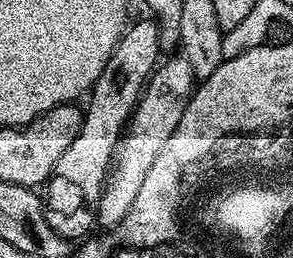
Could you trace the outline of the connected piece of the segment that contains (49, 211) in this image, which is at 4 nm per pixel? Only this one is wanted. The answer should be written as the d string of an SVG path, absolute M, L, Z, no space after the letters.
M134 21L122 34L111 60L107 60L107 68L103 68L99 80L95 80L87 95L89 107L84 107L81 128L71 142L71 148L59 156L59 164L55 164L53 176L47 183L49 191L43 194L47 224L51 224L59 236L81 240L92 235L93 226L98 225L97 205L105 189L117 143L137 108L145 83L158 65L157 54L162 53L157 35L159 27L156 21L148 21Z

